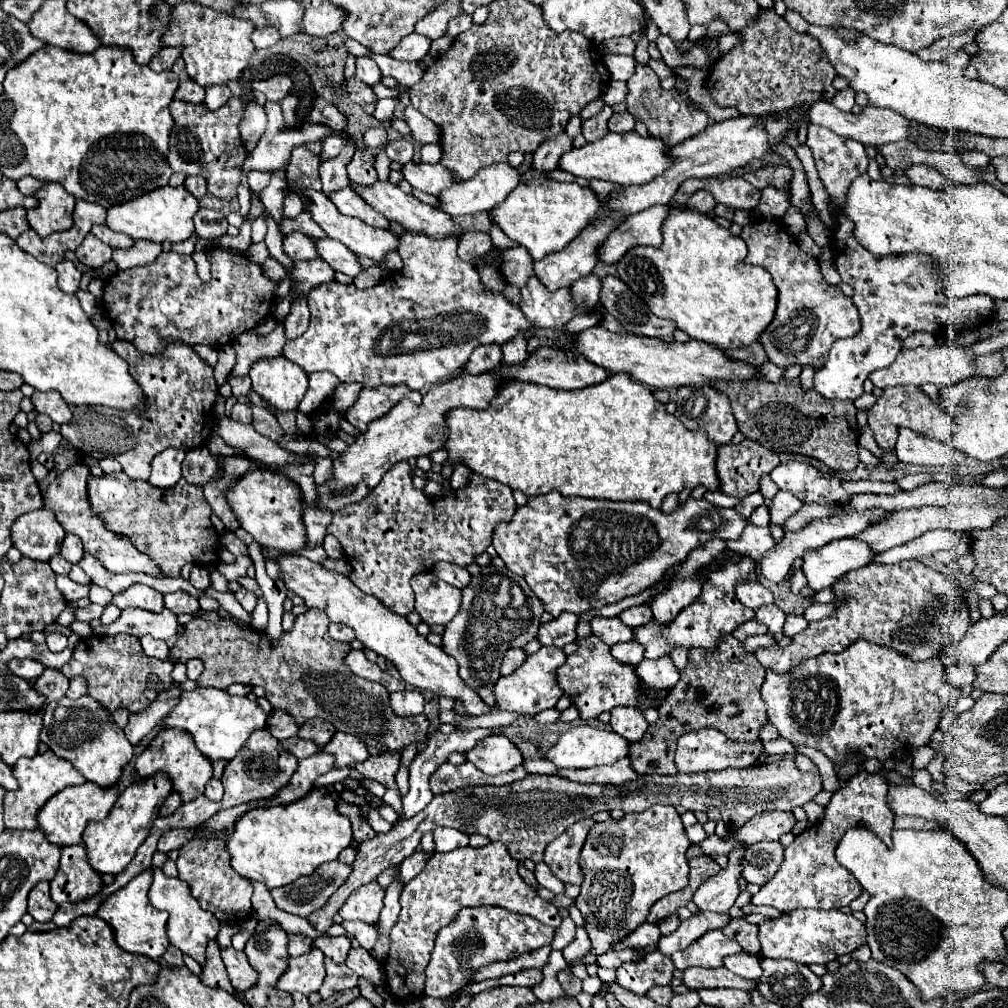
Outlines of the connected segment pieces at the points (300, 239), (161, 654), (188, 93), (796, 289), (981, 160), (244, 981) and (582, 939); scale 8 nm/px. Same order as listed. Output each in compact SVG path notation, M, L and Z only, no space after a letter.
M293 232L283 238L283 252L289 254L289 258L293 258L295 262L317 258L317 252L315 252L311 238L307 238L305 234L299 234L299 232Z
M143 636L143 638L141 638L141 646L143 646L143 650L145 650L147 656L159 658L159 660L167 660L167 654L169 654L167 642L155 640L155 638L151 638L151 636Z
M181 58L175 60L173 68L171 68L177 76L179 76L179 90L175 92L175 100L183 100L183 102L193 102L193 104L201 104L205 98L205 90L193 82L185 70L185 62Z
M751 224L743 228L741 238L747 242L749 248L745 262L757 262L759 266L767 268L779 290L775 318L759 336L769 362L779 368L787 368L791 364L821 368L835 340L859 332L861 322L855 304L839 290L839 286L831 286L823 280L817 258L803 252L783 224Z
M961 152L959 158L969 168L983 168L983 166L989 164L989 156L983 154L983 152Z
M229 946L229 948L221 950L221 958L229 972L231 984L237 992L245 992L247 988L251 988L257 982L257 972L251 968L245 952L239 952L233 946Z
M576 927L575 940L567 946L567 948L563 948L563 956L565 956L565 960L569 962L569 964L573 964L575 960L580 960L591 948L591 941L587 935L587 932L584 927Z

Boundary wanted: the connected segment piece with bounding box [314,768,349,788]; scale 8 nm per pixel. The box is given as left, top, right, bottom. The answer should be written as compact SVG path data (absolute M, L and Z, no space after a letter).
M333 768L333 770L329 770L325 776L321 776L315 781L314 787L329 787L334 786L334 784L341 782L341 780L345 780L349 776L349 768L343 768L343 770L337 770L337 768Z

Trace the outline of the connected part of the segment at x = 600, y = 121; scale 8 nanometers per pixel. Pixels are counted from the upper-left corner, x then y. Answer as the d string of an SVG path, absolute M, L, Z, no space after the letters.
M605 104L601 112L597 112L595 116L591 116L589 120L583 120L583 136L585 136L587 142L597 140L597 138L603 138L609 132L607 122L609 122L611 114L613 114L613 110Z

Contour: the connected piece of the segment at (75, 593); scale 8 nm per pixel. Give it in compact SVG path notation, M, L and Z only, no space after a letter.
M57 576L57 588L63 592L63 596L69 602L75 602L75 600L85 598L89 594L89 586L79 586L73 580L69 580L67 576Z

